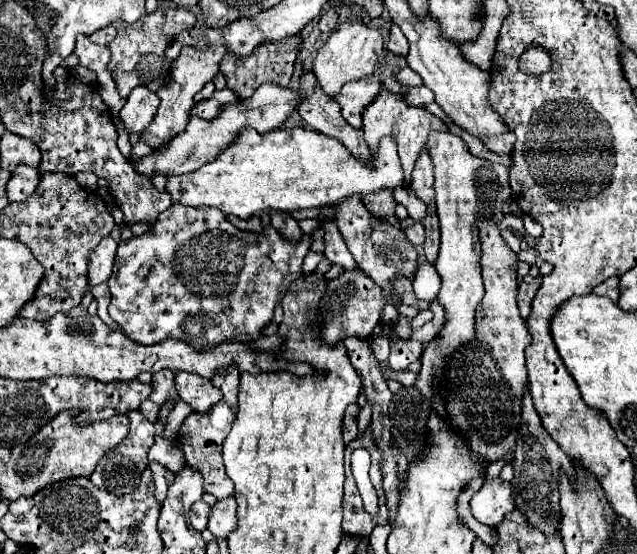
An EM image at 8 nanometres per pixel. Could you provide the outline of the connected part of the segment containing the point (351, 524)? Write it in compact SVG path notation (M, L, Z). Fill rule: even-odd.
M368 427L366 435L358 437L356 441L352 441L344 452L345 459L345 475L346 485L344 485L344 521L342 521L342 527L346 533L350 535L370 535L372 529L376 525L384 525L388 523L386 519L386 509L381 508L381 497L384 499L384 493L380 491L380 451L376 451L376 447L372 447L372 431ZM354 449L366 449L372 457L372 465L370 465L370 479L372 479L372 485L376 489L378 497L379 511L376 517L370 517L364 507L362 507L362 499L360 499L360 493L356 489L356 483L354 483L354 477L351 473L351 455Z

